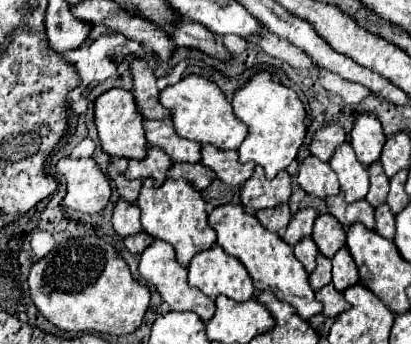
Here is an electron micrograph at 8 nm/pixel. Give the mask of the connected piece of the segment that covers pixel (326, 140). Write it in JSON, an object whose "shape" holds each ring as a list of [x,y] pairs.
{"shape":[[[326,125],[316,131],[316,135],[310,143],[310,151],[320,161],[330,161],[330,157],[334,155],[334,149],[338,149],[338,145],[342,145],[344,141],[346,141],[346,133],[342,127]]]}

